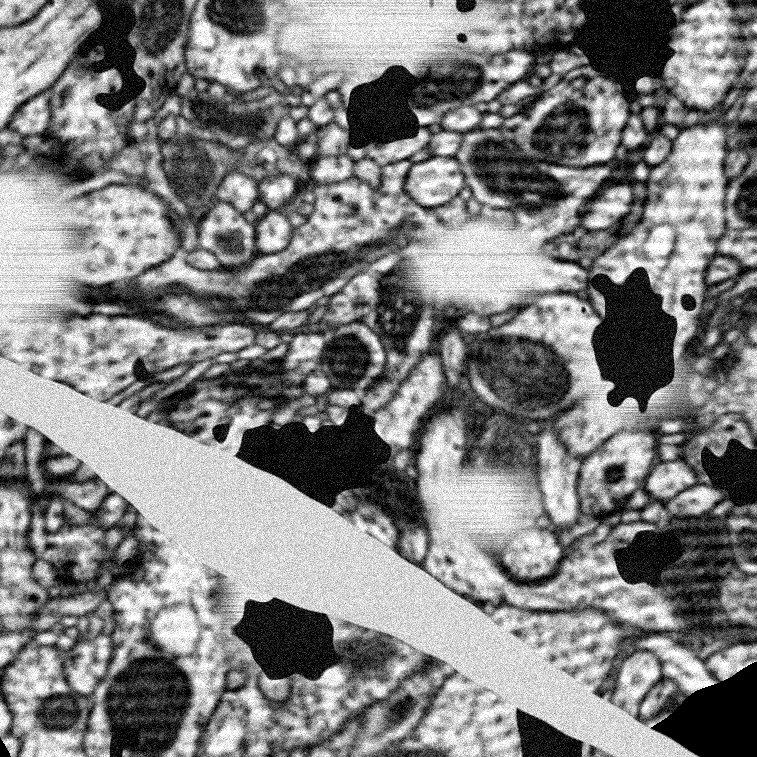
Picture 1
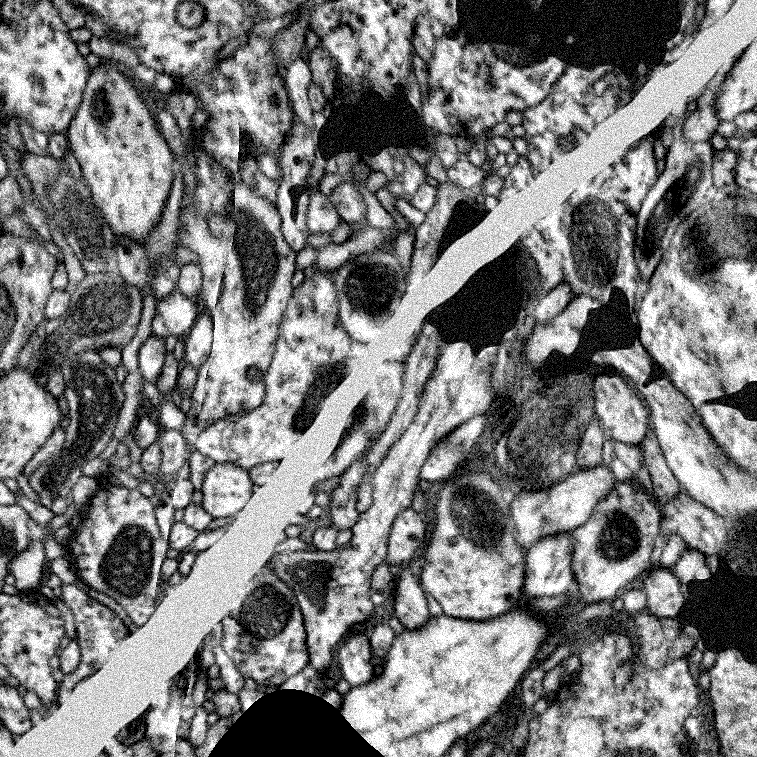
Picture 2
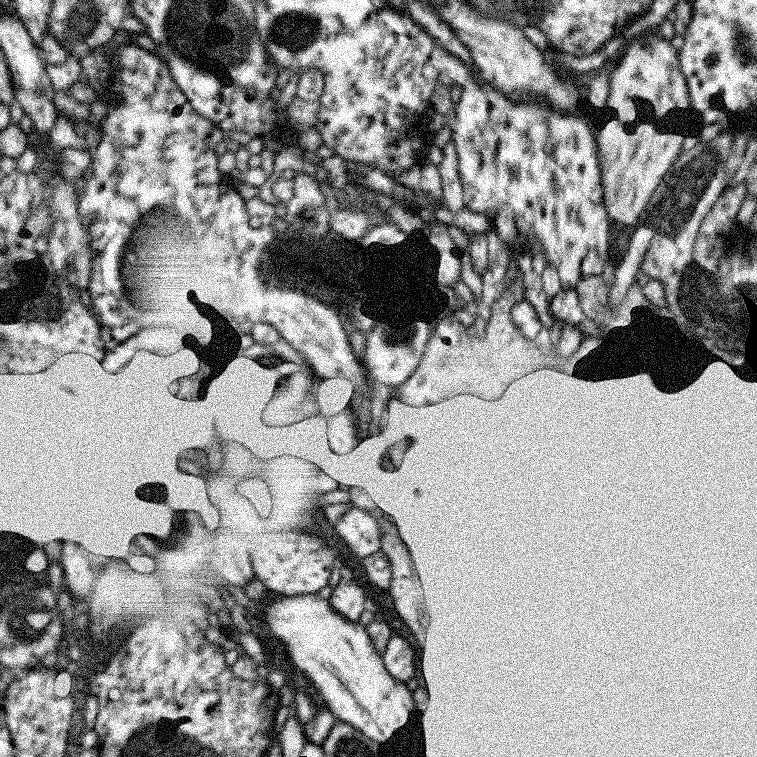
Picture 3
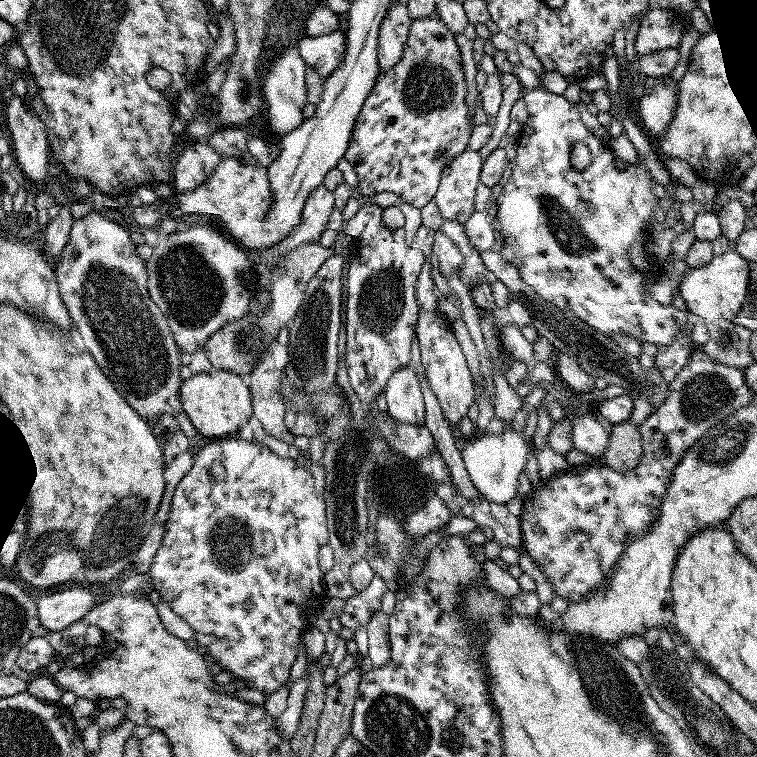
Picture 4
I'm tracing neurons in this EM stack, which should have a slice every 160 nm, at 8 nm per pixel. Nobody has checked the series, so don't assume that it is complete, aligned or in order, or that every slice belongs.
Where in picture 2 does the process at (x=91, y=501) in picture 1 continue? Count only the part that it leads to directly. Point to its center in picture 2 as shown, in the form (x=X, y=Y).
(x=323, y=68)

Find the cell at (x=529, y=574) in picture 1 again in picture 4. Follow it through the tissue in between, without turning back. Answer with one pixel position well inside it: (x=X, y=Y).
(x=220, y=404)

